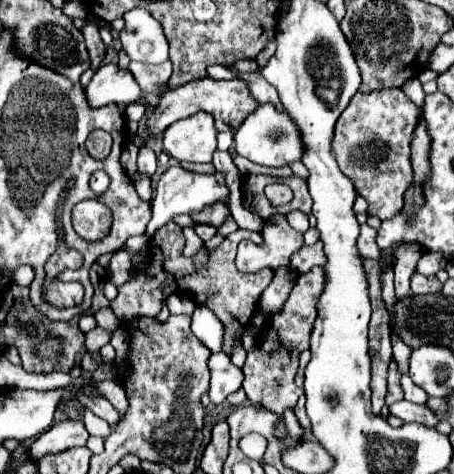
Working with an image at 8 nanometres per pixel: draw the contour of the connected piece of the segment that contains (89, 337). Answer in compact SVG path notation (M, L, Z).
M94 328L92 332L86 332L86 348L88 350L100 350L104 344L108 344L110 334L104 328Z

